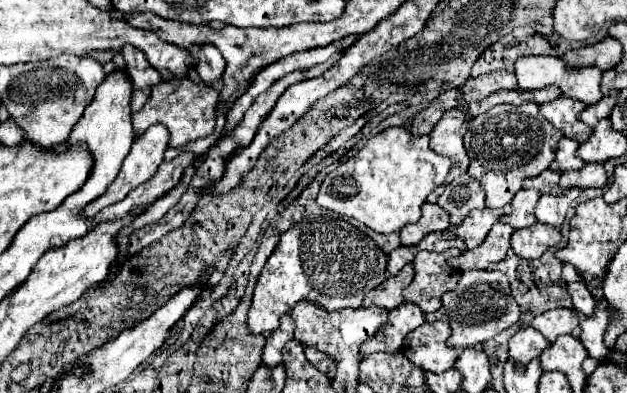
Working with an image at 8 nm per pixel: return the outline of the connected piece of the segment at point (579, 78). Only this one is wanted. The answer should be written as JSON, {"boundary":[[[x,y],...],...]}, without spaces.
{"boundary":[[[531,55],[531,57],[521,57],[515,63],[515,75],[517,75],[517,83],[519,89],[541,89],[545,85],[557,85],[565,97],[573,97],[579,99],[587,105],[597,103],[603,95],[599,89],[601,83],[601,69],[597,67],[589,67],[589,69],[575,69],[565,65],[559,57],[551,57],[551,55]]]}

